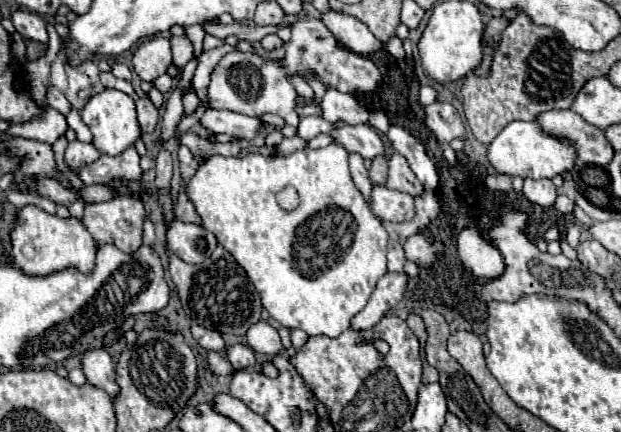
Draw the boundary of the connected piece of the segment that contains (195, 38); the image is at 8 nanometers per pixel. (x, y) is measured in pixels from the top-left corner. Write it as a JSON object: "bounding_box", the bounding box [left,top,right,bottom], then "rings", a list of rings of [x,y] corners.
{"bounding_box":[187,26,205,60],"rings":[[[189,26],[187,28],[187,36],[193,42],[195,48],[195,58],[199,60],[199,56],[203,54],[203,40],[205,40],[205,30],[201,26]]]}

